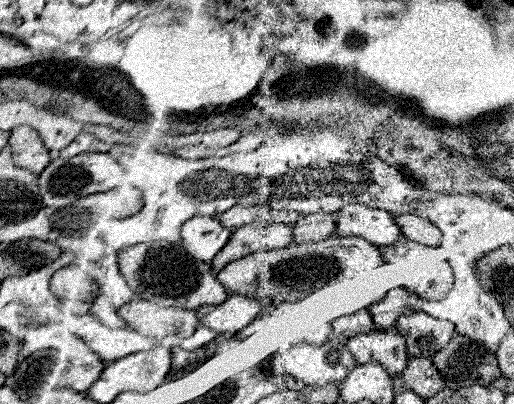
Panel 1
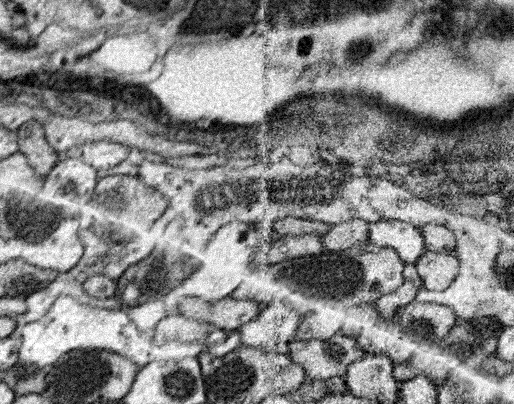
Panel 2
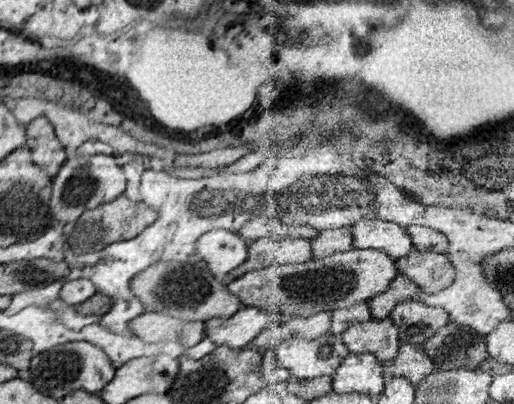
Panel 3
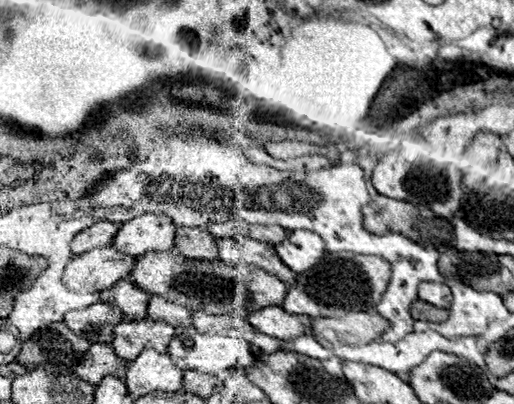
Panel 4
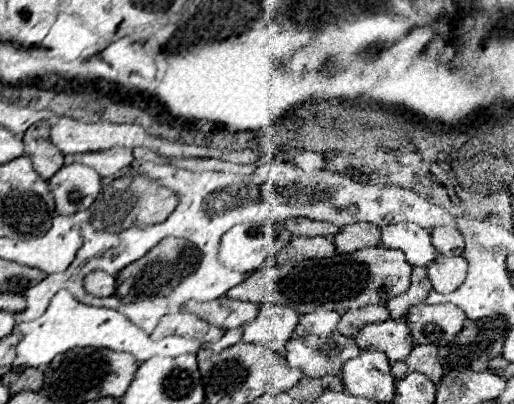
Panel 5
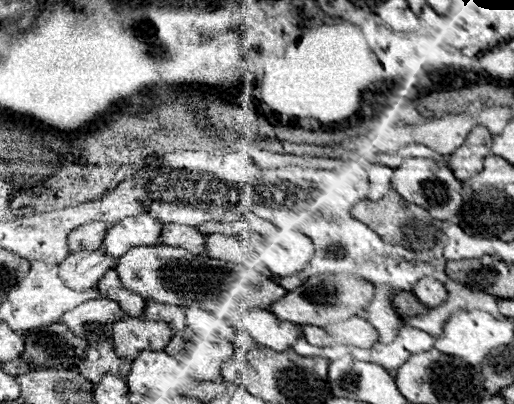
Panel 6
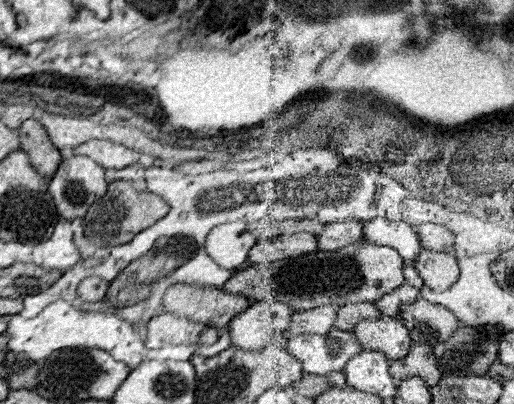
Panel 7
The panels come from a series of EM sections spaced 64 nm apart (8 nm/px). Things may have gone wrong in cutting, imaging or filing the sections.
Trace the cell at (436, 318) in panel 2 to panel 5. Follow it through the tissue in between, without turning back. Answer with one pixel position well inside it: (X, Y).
(430, 324)

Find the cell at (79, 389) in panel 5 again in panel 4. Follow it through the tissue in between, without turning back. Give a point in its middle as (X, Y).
(441, 378)

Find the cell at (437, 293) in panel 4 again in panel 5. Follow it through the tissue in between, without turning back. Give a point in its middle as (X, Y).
(101, 284)

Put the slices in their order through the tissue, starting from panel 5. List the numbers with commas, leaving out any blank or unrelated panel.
5, 2, 7, 6, 3, 1, 4

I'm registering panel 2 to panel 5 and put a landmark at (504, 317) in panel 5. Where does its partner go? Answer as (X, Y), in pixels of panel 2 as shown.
(499, 315)

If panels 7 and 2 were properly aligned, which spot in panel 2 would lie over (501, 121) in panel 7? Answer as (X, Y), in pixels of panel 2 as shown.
(496, 118)

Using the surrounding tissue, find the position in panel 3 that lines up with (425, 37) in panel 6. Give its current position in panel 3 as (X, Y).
(94, 36)

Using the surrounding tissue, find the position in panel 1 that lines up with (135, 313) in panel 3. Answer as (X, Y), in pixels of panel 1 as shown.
(130, 300)

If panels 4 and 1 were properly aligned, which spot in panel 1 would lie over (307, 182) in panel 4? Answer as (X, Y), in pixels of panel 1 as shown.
(194, 169)

